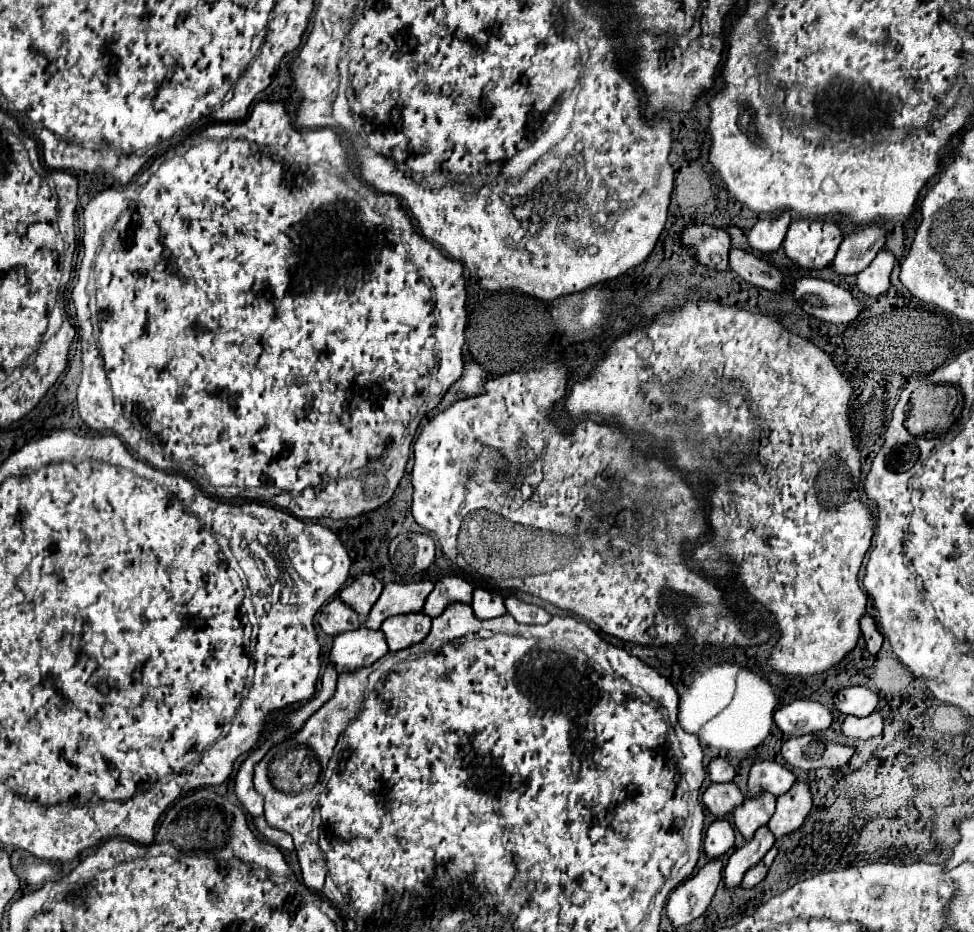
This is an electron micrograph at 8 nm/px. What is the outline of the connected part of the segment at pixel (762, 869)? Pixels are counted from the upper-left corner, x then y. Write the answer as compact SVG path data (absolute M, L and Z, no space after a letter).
M766 857L762 863L758 863L756 867L752 867L752 871L748 871L748 875L744 875L742 887L744 887L744 889L752 889L752 887L756 887L760 881L764 881L764 877L766 877L766 873L768 873L768 863L770 863L770 857Z

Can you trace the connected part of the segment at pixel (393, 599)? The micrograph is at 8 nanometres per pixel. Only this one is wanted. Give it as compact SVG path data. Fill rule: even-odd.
M430 581L386 585L364 625L368 629L380 629L384 619L388 619L392 615L420 613L424 603L426 603L426 597L430 595L432 589L434 589L434 585Z

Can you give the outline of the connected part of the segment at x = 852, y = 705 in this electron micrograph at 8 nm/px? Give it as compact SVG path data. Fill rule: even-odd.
M862 685L860 687L846 687L834 695L834 707L842 715L866 717L876 709L876 705L878 705L878 695Z

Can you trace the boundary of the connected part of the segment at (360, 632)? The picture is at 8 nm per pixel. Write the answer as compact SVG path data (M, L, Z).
M364 625L356 631L342 633L334 639L330 649L330 663L336 673L352 673L360 667L370 667L374 661L388 653L384 635L380 631L368 631Z

